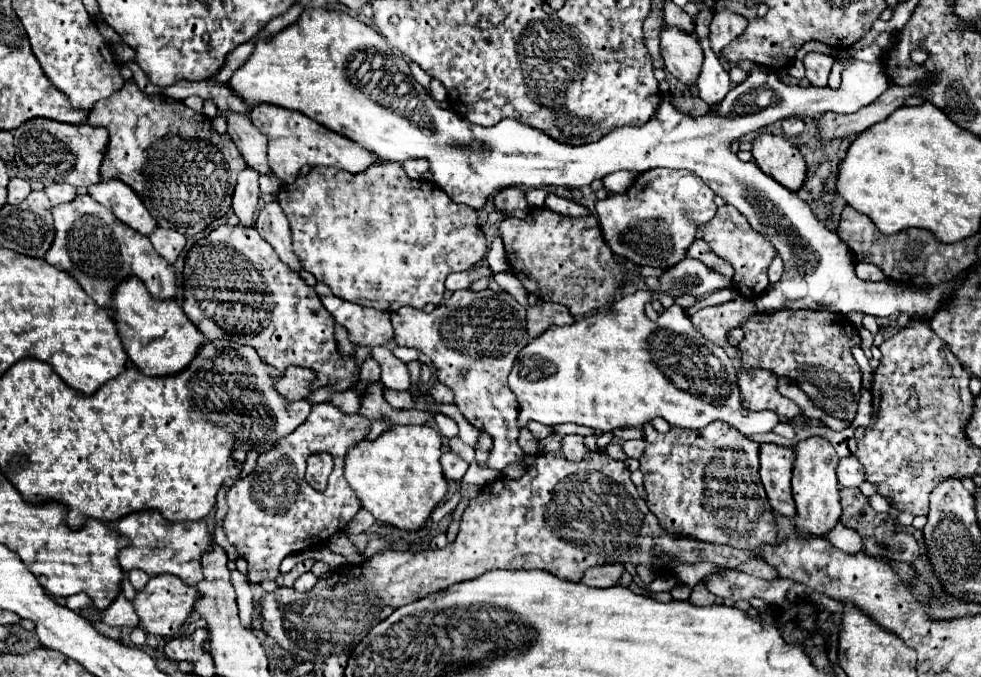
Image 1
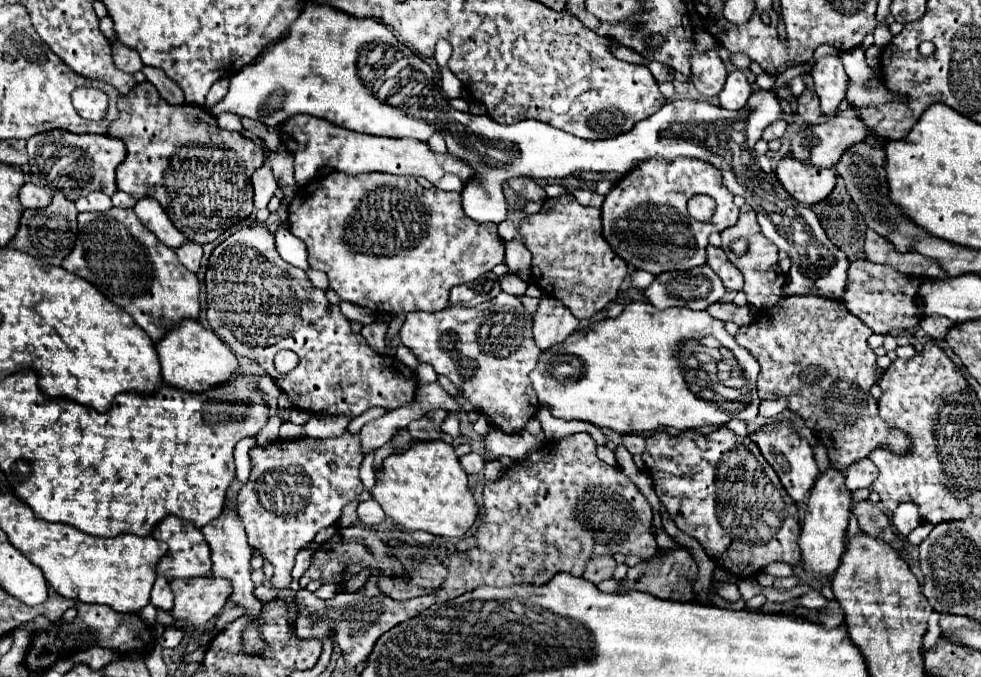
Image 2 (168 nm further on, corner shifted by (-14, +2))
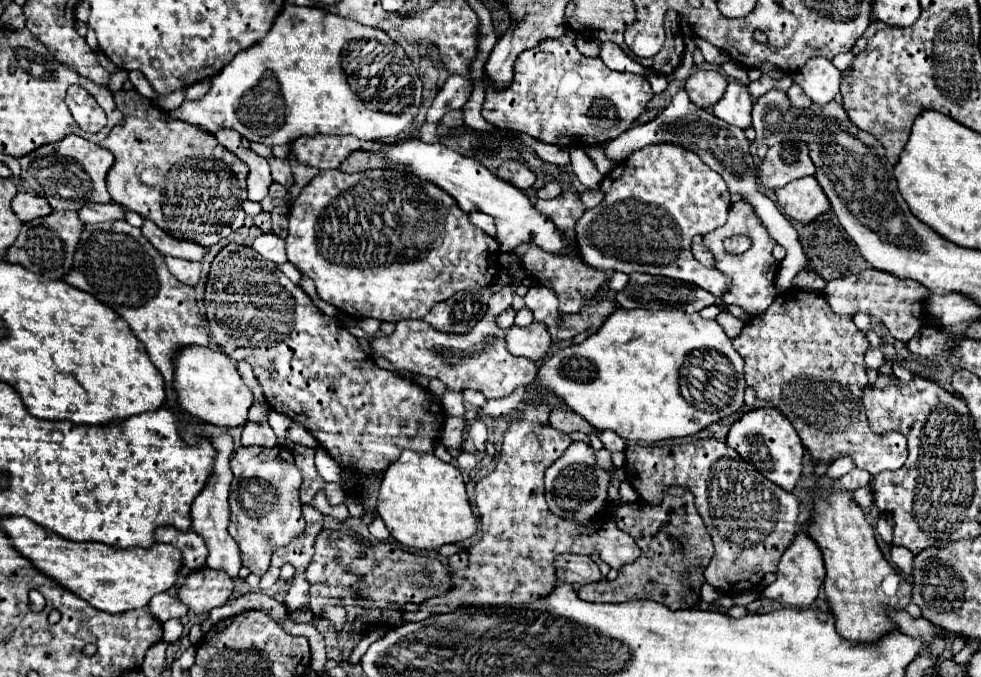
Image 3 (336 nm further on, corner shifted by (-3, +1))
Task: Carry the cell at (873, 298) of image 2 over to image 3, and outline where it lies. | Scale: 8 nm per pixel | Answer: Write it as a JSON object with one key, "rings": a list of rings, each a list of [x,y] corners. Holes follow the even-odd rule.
{"rings":[[[866,269],[858,275],[848,275],[842,279],[834,279],[826,283],[824,295],[828,297],[828,303],[834,313],[838,315],[854,315],[854,313],[866,313],[878,317],[890,331],[894,339],[900,341],[910,341],[914,333],[922,327],[924,323],[924,303],[930,295],[926,287],[922,287],[916,281],[900,281],[884,271],[876,269]]]}

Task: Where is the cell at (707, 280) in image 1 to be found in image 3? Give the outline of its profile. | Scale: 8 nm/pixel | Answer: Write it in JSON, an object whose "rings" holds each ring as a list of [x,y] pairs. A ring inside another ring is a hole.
{"rings":[[[632,273],[626,287],[616,293],[616,303],[622,309],[680,309],[684,313],[698,313],[704,307],[714,305],[716,297],[690,283],[672,281],[672,279],[664,279],[664,277],[652,277],[652,275],[644,275],[644,273]]]}

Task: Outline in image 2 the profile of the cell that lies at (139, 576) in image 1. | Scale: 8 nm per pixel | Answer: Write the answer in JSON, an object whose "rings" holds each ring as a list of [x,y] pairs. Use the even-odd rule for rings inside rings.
{"rings":[[[157,576],[153,590],[151,590],[151,604],[157,608],[163,608],[165,612],[169,612],[173,608],[173,594],[169,590],[169,584],[163,576]]]}

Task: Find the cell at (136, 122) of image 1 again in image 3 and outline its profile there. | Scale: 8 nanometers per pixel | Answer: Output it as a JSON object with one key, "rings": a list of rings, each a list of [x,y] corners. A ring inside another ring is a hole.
{"rings":[[[134,89],[114,93],[114,101],[122,111],[124,119],[100,143],[116,157],[116,163],[106,177],[108,193],[112,195],[114,203],[138,213],[144,219],[154,221],[162,231],[170,233],[176,239],[194,241],[206,247],[218,243],[220,239],[228,237],[244,225],[246,215],[242,203],[246,201],[248,167],[234,153],[220,145],[214,135],[194,125],[164,117],[146,97],[142,97]]]}

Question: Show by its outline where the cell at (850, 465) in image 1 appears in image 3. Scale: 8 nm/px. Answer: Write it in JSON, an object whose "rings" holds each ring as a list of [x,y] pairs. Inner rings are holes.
{"rings":[[[854,469],[848,475],[840,477],[840,487],[846,491],[856,491],[860,487],[868,487],[868,479],[870,475],[864,469]]]}

